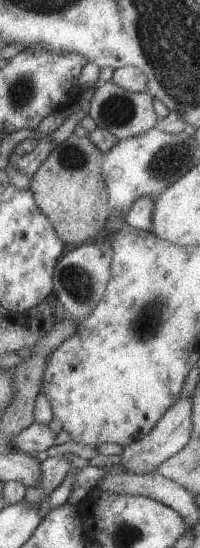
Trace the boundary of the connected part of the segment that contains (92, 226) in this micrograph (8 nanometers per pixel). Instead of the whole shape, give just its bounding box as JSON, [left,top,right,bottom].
[29,133,111,247]

